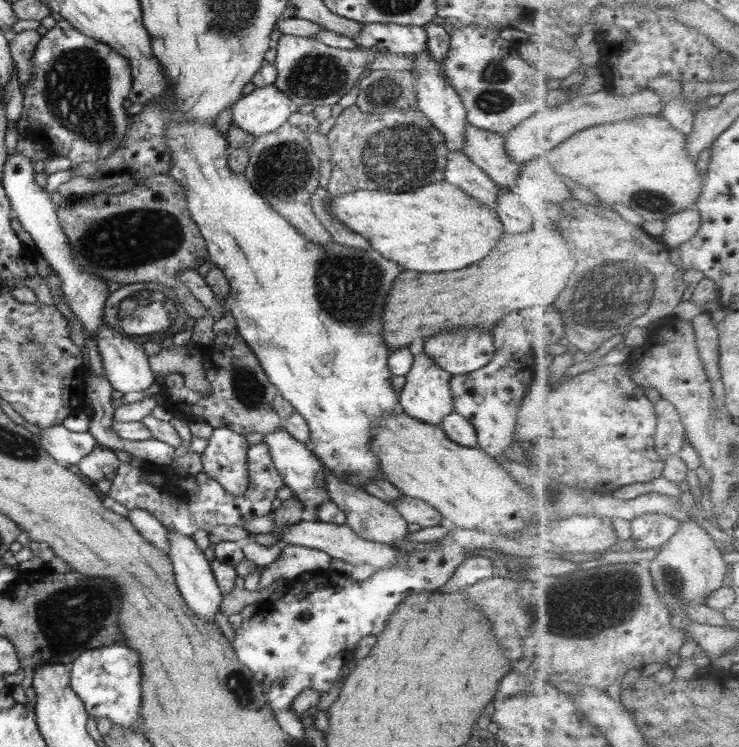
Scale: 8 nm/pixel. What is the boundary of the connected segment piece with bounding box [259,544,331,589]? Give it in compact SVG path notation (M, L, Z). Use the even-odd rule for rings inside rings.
M298 544L283 545L282 556L273 564L263 568L260 577L259 589L272 585L278 578L288 582L310 578L315 573L329 570L331 557L323 550L298 546Z

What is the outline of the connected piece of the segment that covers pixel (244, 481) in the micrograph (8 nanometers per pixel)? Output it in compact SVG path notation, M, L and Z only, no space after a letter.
M225 427L216 428L207 438L206 449L201 453L204 472L209 474L210 478L214 478L214 481L218 482L230 495L244 495L248 491L250 482L247 470L247 451L249 446L246 436Z

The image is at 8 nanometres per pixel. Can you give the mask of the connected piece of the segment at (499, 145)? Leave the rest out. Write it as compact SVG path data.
M467 122L462 138L463 153L486 172L499 189L518 190L514 184L520 175L522 164L510 158L500 133L488 132Z

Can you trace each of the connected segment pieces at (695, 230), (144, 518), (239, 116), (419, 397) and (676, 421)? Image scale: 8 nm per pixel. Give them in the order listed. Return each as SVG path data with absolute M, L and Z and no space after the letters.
M697 207L674 214L666 221L667 243L671 247L681 247L685 242L691 241L696 234L699 234L703 220Z
M130 509L127 519L150 544L169 555L168 529L153 514L142 509Z
M274 84L242 94L232 105L232 123L255 137L274 132L294 111L294 103Z
M420 352L414 357L410 371L405 376L406 384L398 392L398 400L403 408L403 413L415 418L427 425L440 426L443 418L454 412L452 394L450 390L450 379L452 375L446 370L438 367L430 356Z
M662 398L657 403L660 416L657 431L657 450L662 457L680 456L687 442L687 429L678 407L668 399Z

